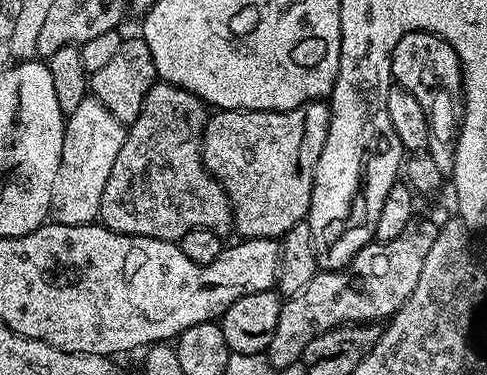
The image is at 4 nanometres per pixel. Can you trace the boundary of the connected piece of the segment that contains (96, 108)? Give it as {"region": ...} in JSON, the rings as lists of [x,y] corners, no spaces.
{"region":[[[91,95],[64,122],[62,159],[58,163],[58,175],[54,175],[54,191],[50,195],[50,217],[57,225],[91,225],[99,218],[102,191],[110,188],[114,159],[122,151],[126,125]]]}

